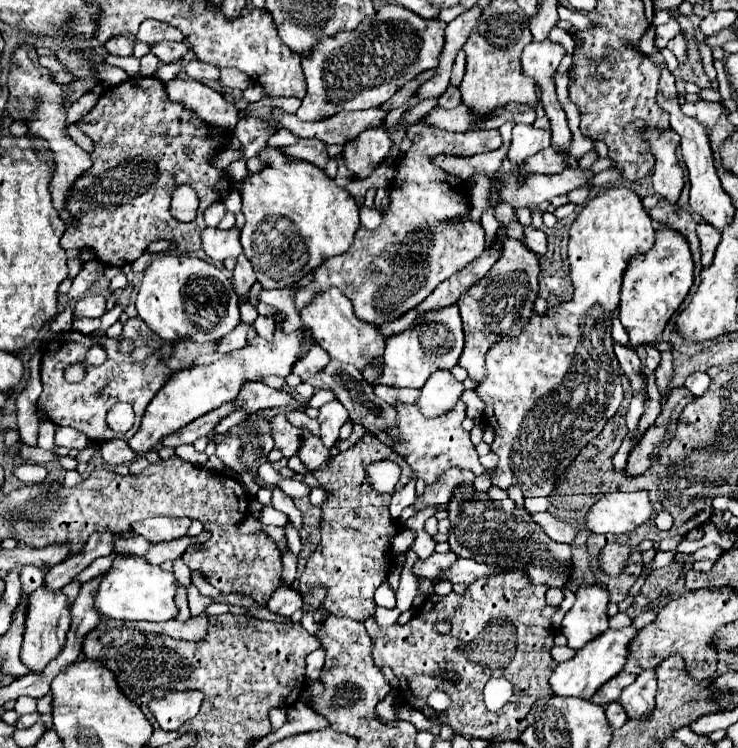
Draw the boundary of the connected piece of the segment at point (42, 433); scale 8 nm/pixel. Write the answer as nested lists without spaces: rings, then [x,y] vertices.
[[[49,420],[40,421],[39,435],[38,435],[38,446],[45,450],[53,452],[55,447],[54,436],[55,436],[55,425],[50,425],[52,422]]]

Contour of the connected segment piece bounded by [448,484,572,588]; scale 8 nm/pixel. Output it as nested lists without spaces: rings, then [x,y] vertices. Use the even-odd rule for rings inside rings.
[[[464,484],[464,488],[454,490],[448,502],[448,518],[452,522],[448,542],[456,556],[490,566],[526,570],[532,584],[544,584],[548,588],[564,588],[570,582],[572,548],[552,542],[544,530],[530,520],[530,512],[520,510],[514,500],[490,500],[488,494],[480,494]]]

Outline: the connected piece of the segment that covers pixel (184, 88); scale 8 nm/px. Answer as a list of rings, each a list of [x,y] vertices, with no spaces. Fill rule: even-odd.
[[[174,78],[166,84],[168,96],[174,102],[186,104],[192,112],[198,114],[198,118],[212,122],[220,128],[226,128],[226,122],[238,122],[238,110],[234,104],[226,104],[220,92],[196,82],[196,80],[184,80]]]

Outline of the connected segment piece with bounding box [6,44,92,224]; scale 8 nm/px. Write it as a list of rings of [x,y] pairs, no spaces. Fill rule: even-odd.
[[[24,44],[24,46],[14,50],[12,60],[10,60],[10,68],[8,68],[8,82],[6,84],[8,84],[8,90],[10,90],[8,108],[6,108],[10,118],[12,120],[28,120],[30,122],[30,132],[28,134],[44,138],[50,144],[50,148],[54,152],[54,162],[56,162],[54,176],[52,176],[52,182],[50,182],[52,202],[54,202],[54,208],[56,208],[58,216],[64,222],[76,224],[76,216],[68,214],[66,198],[70,194],[72,182],[76,182],[76,178],[80,178],[80,174],[86,174],[92,168],[92,160],[90,160],[90,154],[84,152],[68,136],[66,112],[64,112],[64,106],[62,106],[62,96],[60,96],[62,94],[62,86],[56,84],[50,78],[50,72],[38,64],[36,48],[28,46],[28,44]],[[36,98],[38,98],[38,102],[36,102]]]

